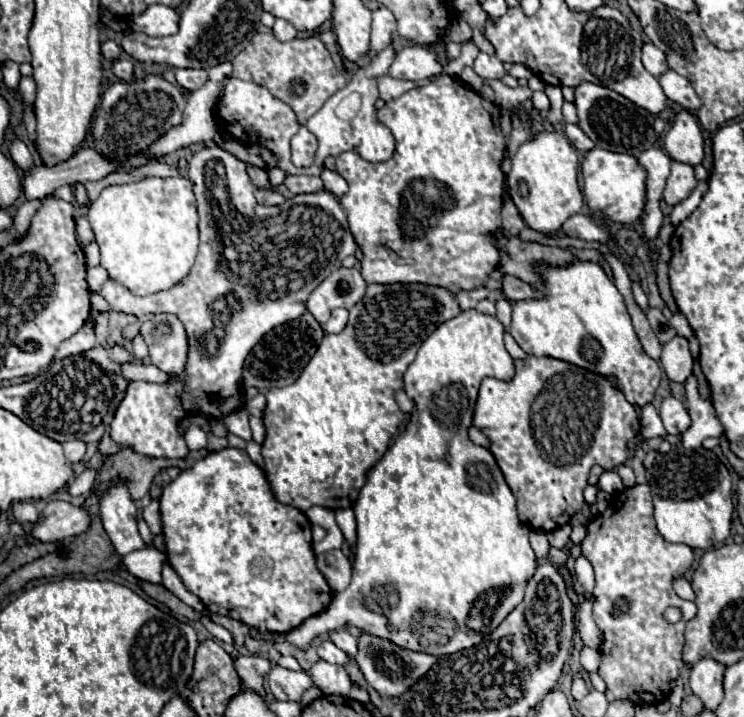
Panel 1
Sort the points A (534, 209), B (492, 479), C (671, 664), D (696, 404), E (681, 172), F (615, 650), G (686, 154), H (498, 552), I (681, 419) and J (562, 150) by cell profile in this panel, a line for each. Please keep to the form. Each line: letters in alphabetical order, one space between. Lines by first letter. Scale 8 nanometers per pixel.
A J
B H
C F
D
E
G
I

